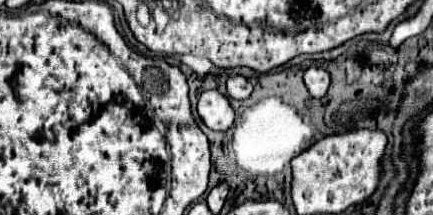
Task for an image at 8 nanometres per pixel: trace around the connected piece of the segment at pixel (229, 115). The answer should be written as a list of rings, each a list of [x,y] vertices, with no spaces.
[[[207,90],[201,94],[197,112],[205,126],[209,126],[211,130],[227,130],[235,120],[235,112],[227,96],[223,96],[217,90]]]

